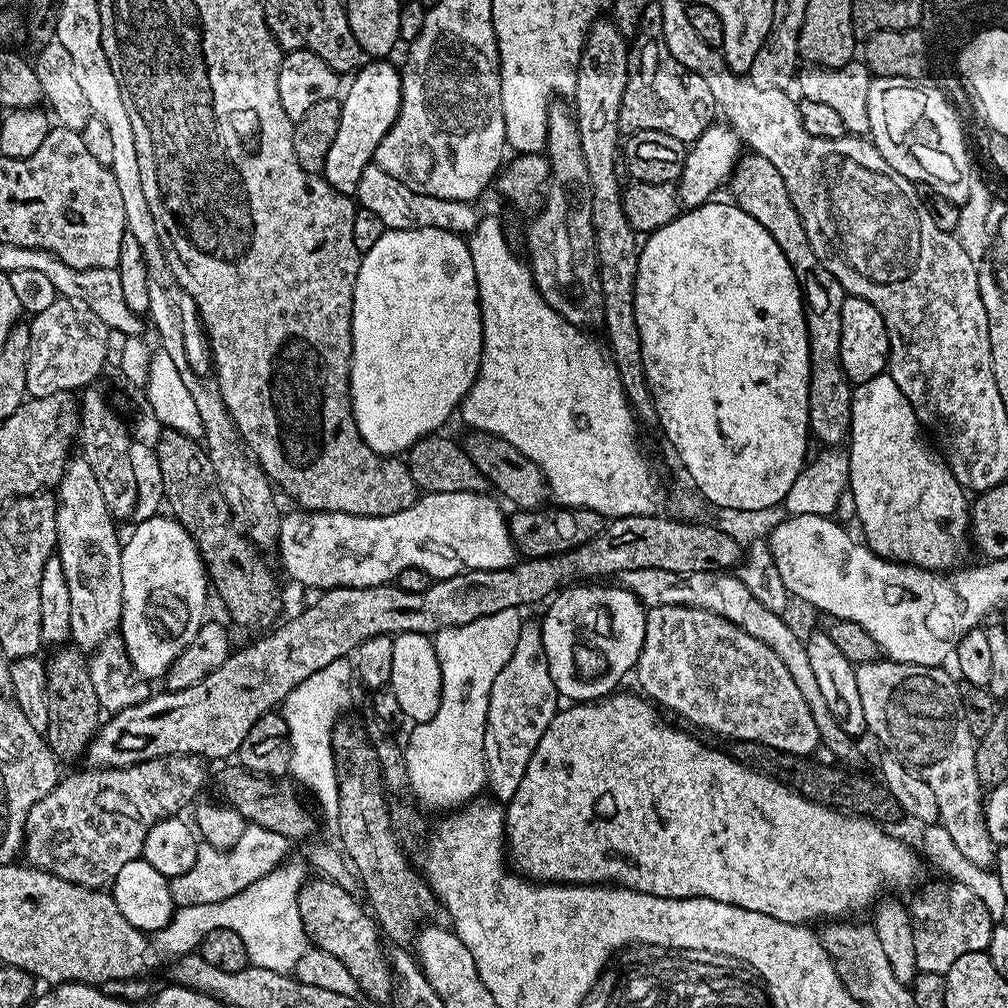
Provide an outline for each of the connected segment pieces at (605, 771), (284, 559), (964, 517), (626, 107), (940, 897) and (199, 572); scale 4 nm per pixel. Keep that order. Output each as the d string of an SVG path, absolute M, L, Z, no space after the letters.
M620 690L591 702L573 703L565 712L564 709L557 711L546 734L542 734L542 742L538 742L514 798L507 801L504 814L506 852L510 857L511 867L519 875L533 882L549 884L619 886L642 894L654 894L658 898L705 896L711 900L754 910L758 914L766 914L770 918L778 918L778 922L805 926L811 925L811 920L832 922L837 918L847 917L844 916L847 912L864 912L868 907L869 911L881 895L880 888L917 887L916 879L920 876L920 864L922 865L917 849L912 849L898 837L891 836L888 833L891 831L885 825L878 824L866 816L853 816L808 800L775 780L773 776L755 772L753 768L739 764L727 751L718 752L714 748L703 748L694 737L663 724L656 717L657 709L643 695L631 696L624 691Z
M426 492L413 504L385 516L355 516L341 512L305 512L292 510L280 521L280 564L307 588L369 588L392 584L402 570L426 570L433 581L445 580L474 570L502 570L517 563L508 516L500 509L501 501L484 492Z
M891 374L875 376L870 378L870 382L853 387L852 426L846 451L850 462L848 486L856 507L855 519L860 522L863 539L873 552L886 560L925 568L927 572L947 573L965 563L968 544L970 548L970 500L964 497L965 485L956 481L952 473L955 471L947 459L922 431L916 411L910 406L906 394L898 390L898 382L894 382Z
M662 37L646 41L640 50L638 64L636 66L635 63L631 73L630 87L624 91L622 98L622 110L618 114L621 133L662 130L662 134L670 134L670 138L678 138L685 146L690 146L717 116L714 97L703 75L679 62Z
M952 880L941 883L928 884L924 889L921 887L910 903L914 926L914 958L921 972L946 974L950 966L962 958L962 954L988 951L993 921L986 906L974 890L962 883Z
M157 514L135 525L132 537L123 541L122 554L122 618L118 633L124 639L125 650L139 677L149 681L159 681L168 672L168 667L194 642L198 630L206 622L204 611L210 600L208 571L194 546L190 534L186 534L179 522L167 515Z

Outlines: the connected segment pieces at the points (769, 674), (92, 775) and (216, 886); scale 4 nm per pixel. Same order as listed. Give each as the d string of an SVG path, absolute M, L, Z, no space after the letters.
M658 606L657 608L647 609L646 634L642 642L640 657L634 669L634 675L636 675L637 682L640 683L641 689L639 688L639 691L649 701L655 702L661 709L664 707L669 708L672 712L677 712L682 719L689 720L690 723L697 724L698 727L705 728L706 731L713 732L716 736L729 736L729 741L732 742L753 740L766 745L767 748L777 748L795 756L811 757L816 749L821 747L818 726L814 726L814 714L810 714L810 706L806 706L806 698L802 698L802 690L798 690L794 678L790 678L790 670L786 670L782 658L778 658L778 654L774 654L774 650L770 650L770 646L758 642L758 638L746 634L741 628L734 626L718 614L710 614L706 610L687 608L686 606Z
M163 756L125 768L92 768L61 779L28 811L22 856L31 867L54 874L83 888L104 890L115 880L126 862L141 859L146 834L158 823L180 814L197 799L204 784L205 761L199 756Z
M248 824L238 842L232 848L215 848L206 843L201 843L196 850L194 866L186 870L186 874L171 877L168 882L170 898L176 908L186 906L206 906L217 904L226 898L234 898L246 886L258 882L273 869L285 863L284 856L290 848L290 841L282 834L274 834L274 830L266 830L262 826Z

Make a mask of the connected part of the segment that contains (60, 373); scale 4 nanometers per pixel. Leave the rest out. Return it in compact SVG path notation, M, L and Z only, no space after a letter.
M57 297L48 309L29 321L30 359L27 363L28 396L49 397L90 386L102 370L108 354L110 330L90 306L74 299Z

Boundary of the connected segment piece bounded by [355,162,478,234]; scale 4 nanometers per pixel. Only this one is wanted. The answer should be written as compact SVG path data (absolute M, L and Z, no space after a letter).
M370 163L362 170L362 178L358 178L358 190L355 194L359 207L370 210L370 214L378 214L382 218L385 229L397 228L447 228L449 232L471 234L476 229L478 213L467 200L439 200L433 196L420 196L410 186L406 186L398 178L386 174L376 163Z

